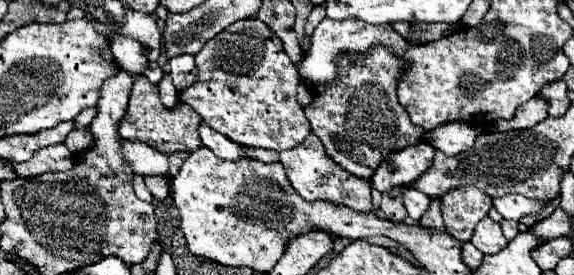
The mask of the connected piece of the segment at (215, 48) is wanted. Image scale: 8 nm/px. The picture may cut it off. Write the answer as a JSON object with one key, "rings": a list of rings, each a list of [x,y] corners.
{"rings":[[[258,17],[236,21],[210,39],[196,55],[196,67],[196,83],[180,91],[180,101],[190,105],[206,125],[230,141],[286,151],[312,133],[304,109],[296,101],[298,69],[286,55],[278,35]]]}

